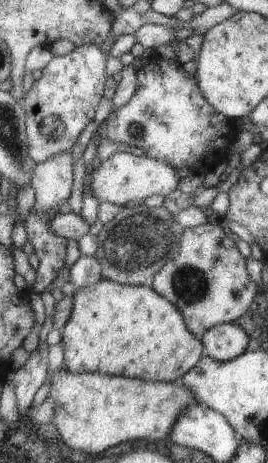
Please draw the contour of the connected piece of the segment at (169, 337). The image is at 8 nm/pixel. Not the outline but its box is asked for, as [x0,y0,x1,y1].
[60,278,251,383]

